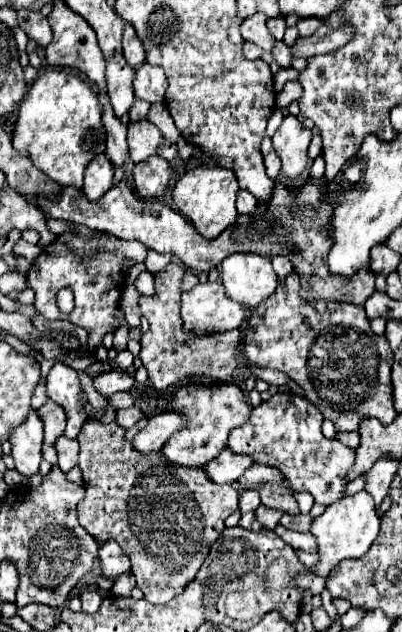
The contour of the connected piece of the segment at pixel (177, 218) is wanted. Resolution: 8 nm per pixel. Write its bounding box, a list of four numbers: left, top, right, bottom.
[39,179,375,305]

